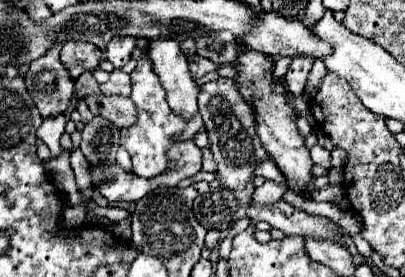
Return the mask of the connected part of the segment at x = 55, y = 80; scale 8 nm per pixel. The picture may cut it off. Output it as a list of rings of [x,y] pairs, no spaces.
[[[59,45],[47,55],[27,67],[27,91],[35,99],[35,105],[43,119],[63,115],[69,107],[75,81],[67,75],[67,69],[59,61]]]

